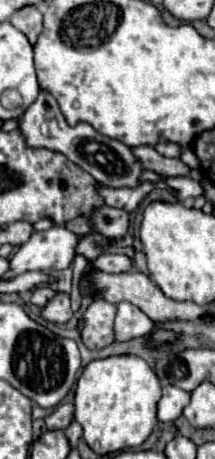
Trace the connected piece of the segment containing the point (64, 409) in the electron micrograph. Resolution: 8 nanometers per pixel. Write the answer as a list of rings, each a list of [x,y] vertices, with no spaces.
[[[58,404],[56,410],[46,418],[46,426],[50,430],[64,430],[66,424],[70,424],[72,420],[72,412],[74,412],[72,404]]]

